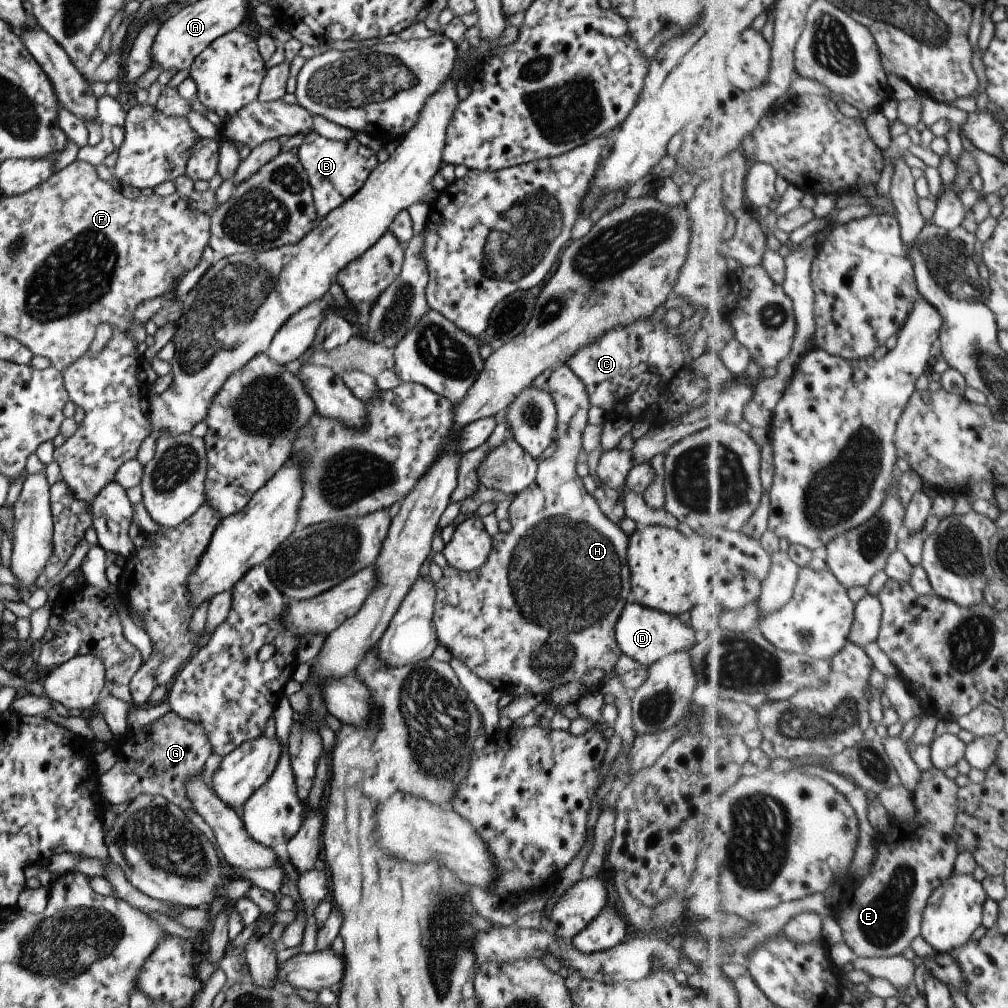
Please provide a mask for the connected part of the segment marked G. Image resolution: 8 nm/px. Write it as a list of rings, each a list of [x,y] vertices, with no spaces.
[[[172,711],[143,730],[126,730],[109,746],[115,763],[98,778],[100,796],[110,808],[120,809],[137,796],[160,795],[181,811],[192,808],[186,785],[201,773],[206,758],[212,754],[208,737],[200,723],[177,716]]]

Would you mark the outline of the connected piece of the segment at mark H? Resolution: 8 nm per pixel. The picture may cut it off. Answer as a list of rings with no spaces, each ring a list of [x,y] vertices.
[[[563,364],[560,368],[553,370],[547,378],[545,390],[552,399],[556,411],[556,424],[554,431],[557,436],[554,438],[555,452],[538,462],[536,476],[533,483],[529,484],[524,490],[515,494],[507,519],[511,523],[511,530],[507,533],[491,535],[491,549],[487,559],[478,570],[463,572],[446,566],[442,568],[442,578],[434,584],[435,603],[432,611],[432,622],[436,640],[439,645],[446,647],[451,657],[461,660],[468,670],[471,670],[479,679],[485,680],[495,691],[498,691],[505,699],[510,699],[523,694],[548,695],[551,690],[558,688],[563,683],[577,680],[586,687],[588,691],[596,692],[598,681],[613,670],[615,661],[620,656],[619,648],[614,640],[614,625],[618,615],[624,608],[627,600],[630,599],[630,573],[626,564],[626,536],[616,525],[615,520],[607,518],[599,510],[596,501],[587,494],[583,488],[582,479],[575,473],[576,463],[581,456],[580,437],[587,425],[587,411],[590,408],[588,397],[581,382],[571,370]]]

